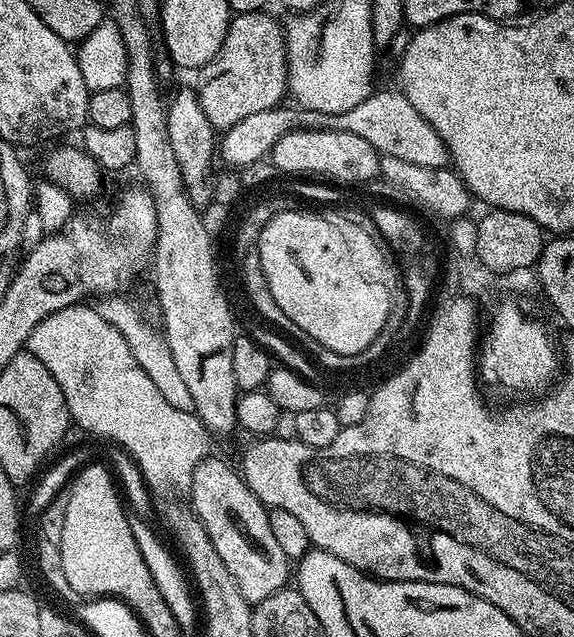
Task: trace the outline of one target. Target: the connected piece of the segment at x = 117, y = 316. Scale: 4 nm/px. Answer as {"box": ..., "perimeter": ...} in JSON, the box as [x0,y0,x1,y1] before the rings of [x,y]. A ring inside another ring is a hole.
{"box":[95,294,196,413],"perimeter":[[[120,294],[100,296],[95,303],[99,317],[103,317],[107,325],[111,325],[122,334],[123,341],[127,341],[131,353],[135,356],[135,361],[139,361],[139,369],[143,369],[143,373],[151,377],[155,389],[159,389],[159,393],[173,408],[183,409],[183,413],[196,412],[195,400],[191,397],[187,384],[183,382],[183,376],[179,374],[179,369],[175,366],[175,357],[171,357],[171,349],[167,345],[164,334],[158,328],[156,331],[147,320],[141,319],[136,305],[131,300],[123,298],[125,297]]]}

